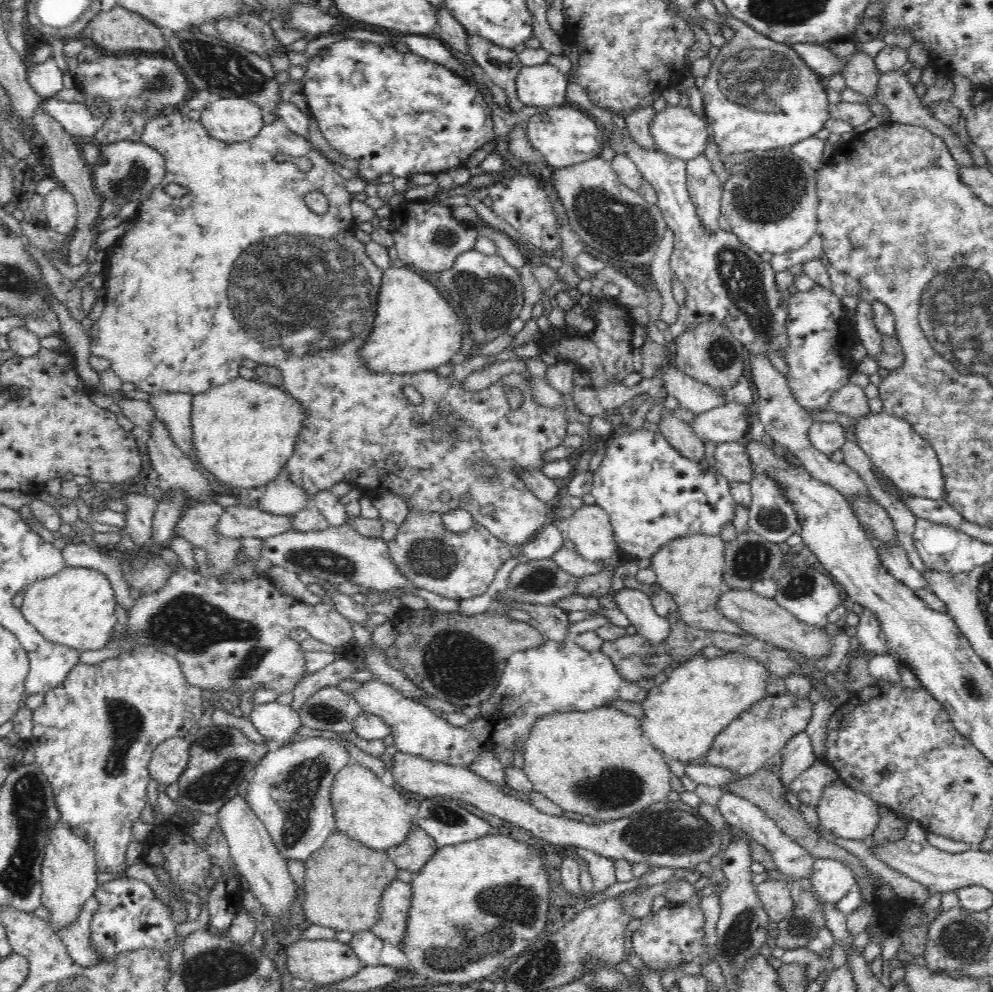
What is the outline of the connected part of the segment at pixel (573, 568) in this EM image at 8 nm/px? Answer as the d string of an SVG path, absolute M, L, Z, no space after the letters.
M565 536L561 547L551 556L551 559L564 572L580 578L600 573L603 570L603 561L584 560L579 551L575 549L573 542Z

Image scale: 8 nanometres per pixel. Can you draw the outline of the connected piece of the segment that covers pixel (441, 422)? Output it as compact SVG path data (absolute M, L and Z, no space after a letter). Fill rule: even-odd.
M179 108L173 111L169 110L166 113L151 118L151 120L148 121L146 126L144 127L144 132L142 133L140 141L144 144L147 144L148 146L151 146L152 148L154 148L154 150L157 150L164 157L165 167L167 171L164 175L164 179L160 181L160 184L157 184L156 188L151 192L150 195L147 195L143 200L141 200L141 205L136 212L136 218L135 223L133 224L133 228L127 231L106 251L104 270L102 272L102 276L105 280L105 289L107 292L103 299L106 307L102 316L100 316L100 319L96 321L96 323L94 323L92 327L92 338L90 344L90 347L92 348L91 354L93 354L94 356L100 356L100 358L104 358L110 361L110 369L112 369L114 373L116 373L116 376L120 377L120 379L122 379L124 383L130 382L134 384L138 390L148 392L149 394L160 394L161 392L184 392L186 394L195 395L206 392L211 388L224 385L226 382L231 382L233 379L239 378L239 368L242 367L242 362L244 362L244 360L246 359L252 360L255 363L258 363L258 365L267 364L278 367L281 371L281 374L283 375L283 388L287 391L288 394L291 394L294 398L296 398L296 402L299 402L301 406L303 406L303 413L305 414L302 428L299 430L300 436L298 437L298 440L296 440L295 452L288 459L287 465L284 469L290 475L290 479L296 482L296 484L300 485L300 487L302 487L302 489L304 489L304 491L308 493L308 496L310 496L310 498L312 498L312 496L314 496L318 491L324 489L328 489L330 491L332 490L334 484L344 481L344 483L348 483L351 488L359 487L361 490L361 494L363 496L367 496L368 498L377 498L378 496L382 496L382 494L392 493L407 496L409 498L409 502L407 503L408 508L418 509L420 511L426 511L428 513L436 511L438 513L444 514L448 511L456 509L467 510L474 517L476 523L484 525L490 531L490 533L492 533L492 535L498 537L500 541L506 543L508 547L513 544L525 545L535 536L535 534L540 529L544 528L546 520L548 520L549 504L545 503L542 499L539 499L526 486L526 483L519 477L519 474L517 474L517 470L527 469L528 467L530 467L530 469L536 469L538 471L541 471L541 466L548 463L547 460L544 459L544 456L546 456L546 452L562 445L562 442L564 442L564 438L568 436L566 427L569 422L567 422L566 418L564 417L566 412L566 405L563 403L555 409L542 407L540 403L534 401L534 397L530 392L530 379L527 380L522 375L516 373L508 374L508 376L502 377L496 383L492 384L489 388L486 388L482 391L471 392L464 391L464 389L462 388L462 382L455 383L454 380L450 380L449 376L445 378L444 376L439 376L435 370L423 371L413 374L381 374L368 369L368 367L366 367L366 365L364 365L364 363L360 361L360 348L364 348L364 342L366 342L366 338L368 338L372 330L374 330L374 320L376 320L376 310L378 310L378 293L380 292L381 278L383 277L385 270L383 268L378 268L378 266L373 263L373 260L366 254L365 244L358 241L358 239L356 239L355 237L354 228L356 222L353 212L351 211L352 193L346 190L346 179L344 179L343 176L339 175L336 170L335 164L329 161L320 151L316 151L314 145L311 145L311 142L308 141L308 139L302 138L298 134L294 134L286 126L286 123L280 118L276 118L270 124L265 124L263 126L263 129L250 140L244 142L229 143L212 138L208 130L204 128L204 125L201 123L201 121L190 119L186 114L186 111ZM172 182L176 182L176 184L180 184L180 186L188 188L187 195L182 196L181 198L174 198L168 195L164 187L168 186L168 184L172 184ZM312 190L318 190L318 192L322 192L322 194L324 194L326 198L328 198L329 209L325 214L318 215L310 211L306 203L304 203L303 198L305 194L308 194L308 192L312 192ZM406 385L413 386L416 391L421 394L423 398L422 404L414 405L413 403L410 403L410 401L408 401L406 397L404 397L404 393L402 393L402 390ZM505 387L520 389L520 392L524 397L524 399L522 400L522 404L520 404L520 407L516 410L512 410L512 408L510 408L510 404L508 403L508 396L506 396L506 392L504 392ZM444 490L446 490L446 492L450 492L451 498L447 502L443 502L440 499L440 494L442 494ZM485 504L494 505L494 511L491 515L482 515L482 513L480 513L480 508L482 508L482 506L484 506Z

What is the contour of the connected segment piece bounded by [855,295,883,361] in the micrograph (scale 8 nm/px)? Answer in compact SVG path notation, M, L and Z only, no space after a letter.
M860 298L860 303L856 309L855 327L857 329L856 336L862 345L866 347L868 357L875 358L878 361L883 354L882 340L883 335L876 329L874 322L874 314L872 313L872 304Z

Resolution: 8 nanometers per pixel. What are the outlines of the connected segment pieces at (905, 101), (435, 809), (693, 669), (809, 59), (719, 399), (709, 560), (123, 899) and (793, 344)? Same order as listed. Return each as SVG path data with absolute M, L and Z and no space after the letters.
M900 69L880 75L875 98L890 112L889 120L907 125L922 126L931 130L948 145L952 156L960 167L962 165L974 167L972 156L968 153L964 143L960 141L958 135L954 134L948 125L940 122L937 118L934 118L934 116L931 115L929 108L925 108L922 101L917 97L916 92L914 91L914 86L910 84L908 79L908 75L902 74Z
M446 797L426 798L421 802L420 809L414 820L417 827L424 830L428 836L435 840L437 847L469 842L492 834L490 824L462 808L458 804L458 799Z
M730 648L721 657L698 657L670 668L667 680L652 686L641 702L644 716L639 719L643 735L665 758L697 762L714 742L715 736L736 717L768 694L769 668L755 658Z
M790 43L800 58L812 70L815 70L824 80L828 79L834 73L840 73L845 69L845 60L838 59L825 44L818 43Z
M665 366L658 376L663 376L662 387L667 390L667 396L676 398L678 407L690 412L699 414L712 410L726 404L731 398L718 389L712 389L712 386L700 383L676 367Z
M698 533L671 540L649 559L650 567L657 576L657 584L670 593L678 605L680 621L697 629L745 634L742 627L728 620L715 605L727 589L723 577L725 542L720 535Z
M116 877L114 880L105 882L101 885L97 886L97 889L93 892L93 896L95 896L98 899L98 910L96 910L96 914L94 914L94 918L92 918L92 922L90 922L90 933L91 936L91 949L101 958L101 960L98 960L98 962L112 962L113 959L115 959L119 954L122 954L124 952L132 952L132 950L142 950L142 949L148 949L148 950L157 950L158 952L163 952L164 954L170 954L174 948L176 948L176 942L179 942L181 940L184 943L184 939L180 939L178 935L176 935L176 928L178 928L179 924L177 924L173 920L173 910L170 909L166 903L161 901L154 895L154 892L150 885L148 885L146 882L143 882L142 880L137 880L132 877Z
M816 283L810 290L794 293L788 300L788 350L784 350L783 357L790 372L786 374L786 383L802 408L808 408L808 410L826 408L834 393L849 383L852 375L849 348L854 343L853 331L853 322L841 299L834 294L832 289L822 286L820 283Z

